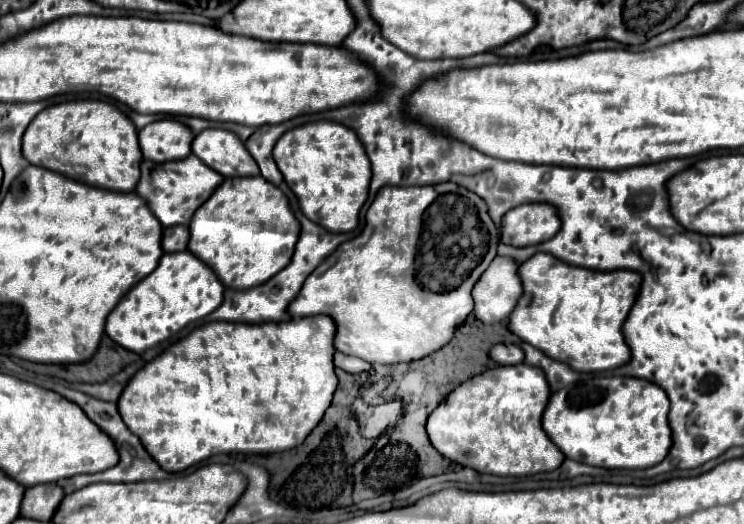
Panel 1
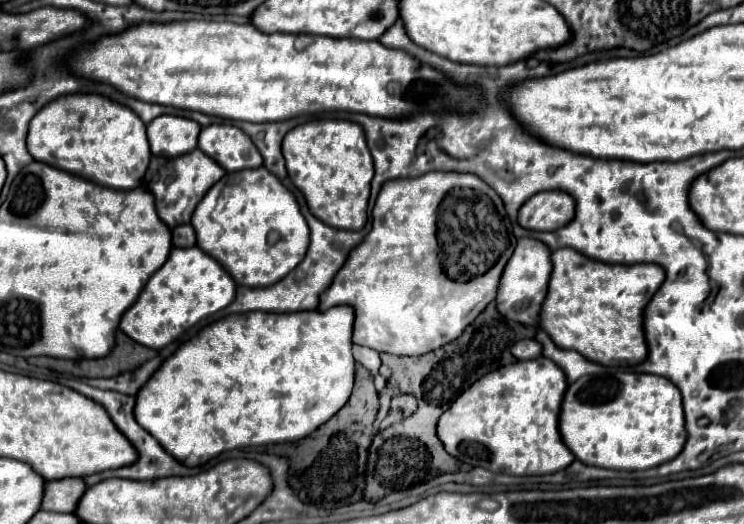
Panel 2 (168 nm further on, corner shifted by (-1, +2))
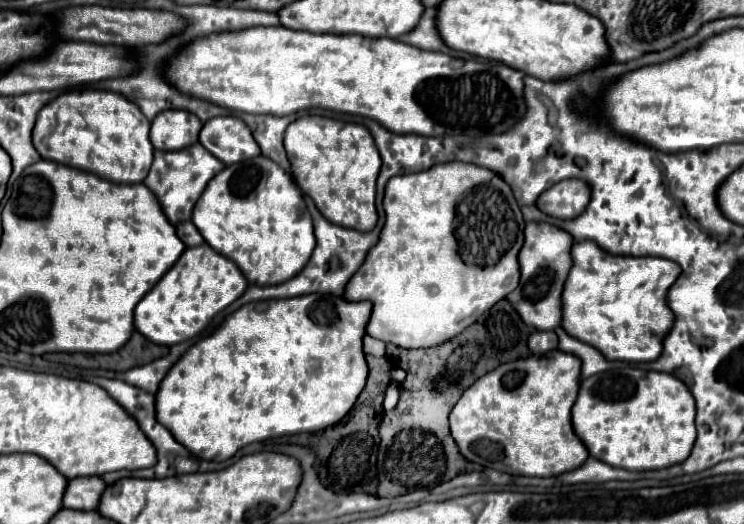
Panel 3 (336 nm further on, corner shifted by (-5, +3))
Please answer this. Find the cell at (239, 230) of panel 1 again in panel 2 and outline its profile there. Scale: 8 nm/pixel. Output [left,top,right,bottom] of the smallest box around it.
[191,167,309,287]

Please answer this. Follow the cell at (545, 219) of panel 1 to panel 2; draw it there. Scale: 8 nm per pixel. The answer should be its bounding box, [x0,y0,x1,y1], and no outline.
[519,189,575,231]

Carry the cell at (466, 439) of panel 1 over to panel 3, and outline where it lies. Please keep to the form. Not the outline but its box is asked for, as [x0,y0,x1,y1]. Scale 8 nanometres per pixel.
[449,350,589,476]

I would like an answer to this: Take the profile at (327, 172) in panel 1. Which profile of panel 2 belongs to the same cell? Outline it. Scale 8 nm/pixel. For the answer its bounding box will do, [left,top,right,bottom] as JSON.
[283,119,373,231]

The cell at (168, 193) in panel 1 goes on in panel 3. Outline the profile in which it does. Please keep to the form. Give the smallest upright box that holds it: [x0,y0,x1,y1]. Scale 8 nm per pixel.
[145,142,225,226]

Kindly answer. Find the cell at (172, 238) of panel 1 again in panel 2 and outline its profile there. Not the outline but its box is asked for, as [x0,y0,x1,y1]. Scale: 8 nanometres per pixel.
[173,225,195,247]

